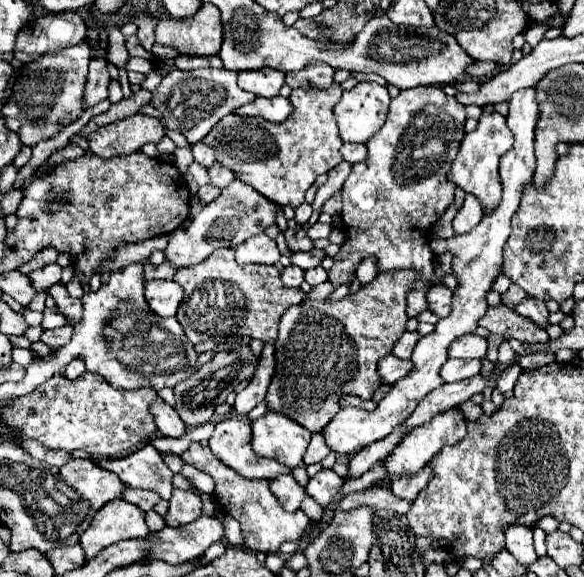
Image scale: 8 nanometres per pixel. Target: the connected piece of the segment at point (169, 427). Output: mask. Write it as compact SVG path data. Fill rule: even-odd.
M155 400L149 410L155 416L155 424L157 424L157 428L159 428L159 432L163 436L169 436L169 438L185 436L187 426L179 418L179 414L173 410L173 406L169 406L169 404L161 402L161 400Z

